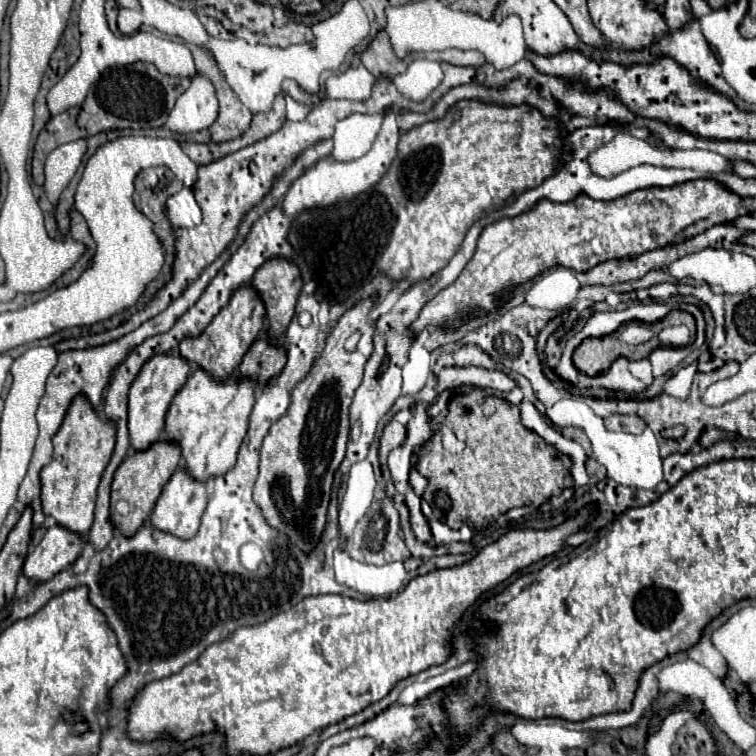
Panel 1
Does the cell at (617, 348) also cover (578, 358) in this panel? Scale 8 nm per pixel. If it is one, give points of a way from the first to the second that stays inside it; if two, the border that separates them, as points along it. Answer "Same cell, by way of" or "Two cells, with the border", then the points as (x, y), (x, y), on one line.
Same cell, by way of (597, 357)

